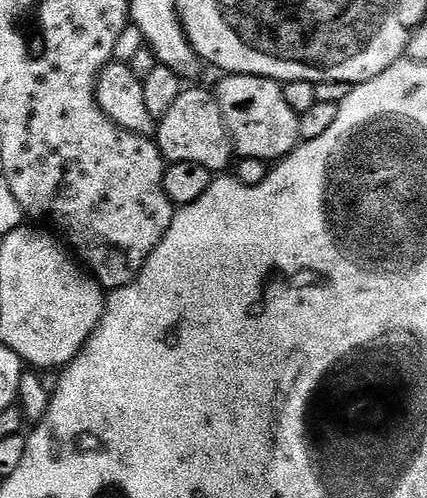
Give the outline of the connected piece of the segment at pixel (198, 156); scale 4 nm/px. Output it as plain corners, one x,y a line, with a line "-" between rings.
188,86
180,91
174,106
166,110
166,114
155,125
154,139
164,155
165,161
195,162
197,166
206,166
214,174
225,171
224,168
233,163
234,149
232,139
226,130
226,122
222,118
222,110
218,106
215,95
200,86

